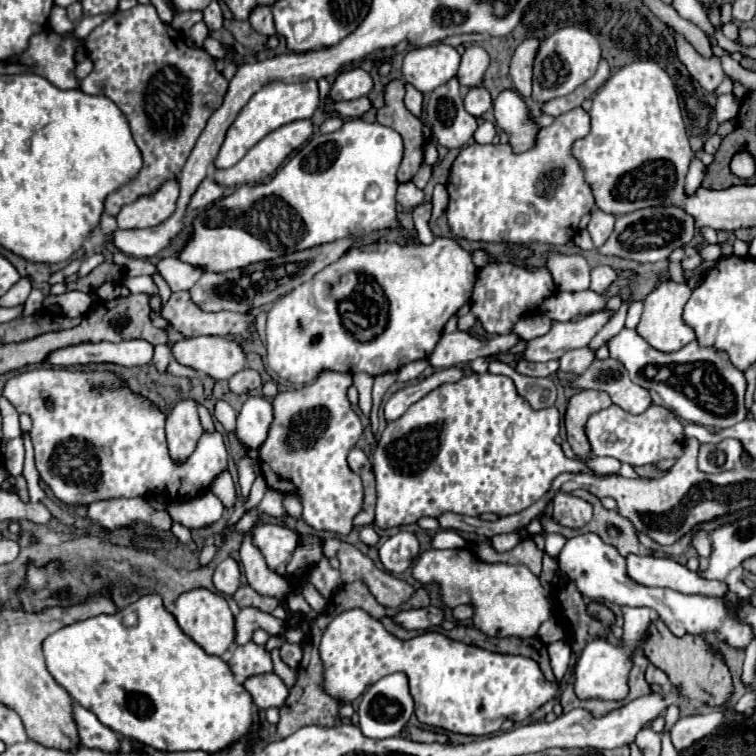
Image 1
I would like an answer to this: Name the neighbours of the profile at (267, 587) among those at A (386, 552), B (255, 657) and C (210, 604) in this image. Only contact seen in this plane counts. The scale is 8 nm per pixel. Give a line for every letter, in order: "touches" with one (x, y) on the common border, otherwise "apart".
A: apart
B: apart
C: apart

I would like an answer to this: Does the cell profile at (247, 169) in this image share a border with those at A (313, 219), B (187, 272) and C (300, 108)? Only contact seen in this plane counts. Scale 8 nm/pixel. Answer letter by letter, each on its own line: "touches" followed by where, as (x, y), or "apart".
A: touches (278, 168)
B: apart
C: touches (259, 141)

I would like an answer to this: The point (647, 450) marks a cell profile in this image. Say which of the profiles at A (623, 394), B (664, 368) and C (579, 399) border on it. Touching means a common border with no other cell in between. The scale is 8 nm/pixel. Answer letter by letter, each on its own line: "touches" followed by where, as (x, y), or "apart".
A: touches (628, 411)
B: touches (669, 409)
C: touches (586, 424)

